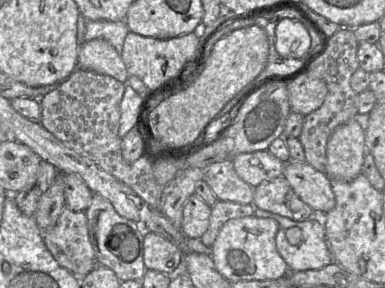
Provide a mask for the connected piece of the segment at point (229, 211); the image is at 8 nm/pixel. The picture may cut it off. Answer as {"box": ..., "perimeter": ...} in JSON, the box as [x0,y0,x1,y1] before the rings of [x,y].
{"box":[200,200,255,247],"perimeter":[[[218,200],[211,207],[209,227],[200,240],[207,247],[212,247],[220,229],[227,221],[234,218],[252,216],[255,213],[255,208],[253,204],[239,204],[231,201]]]}

